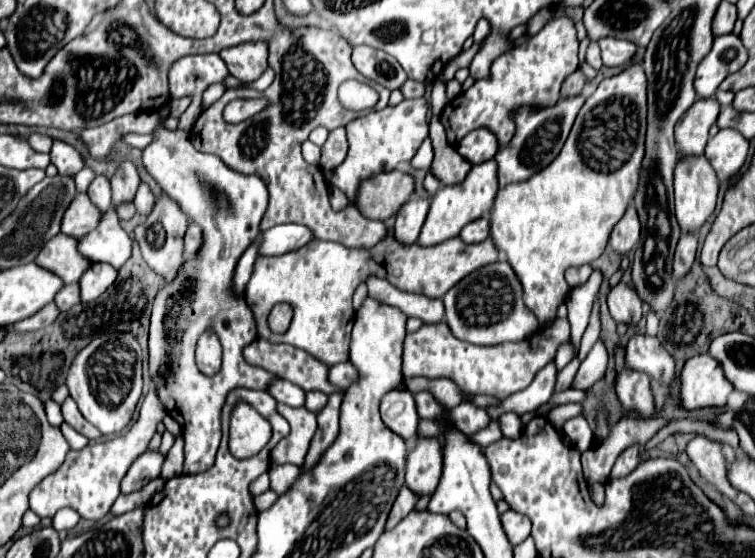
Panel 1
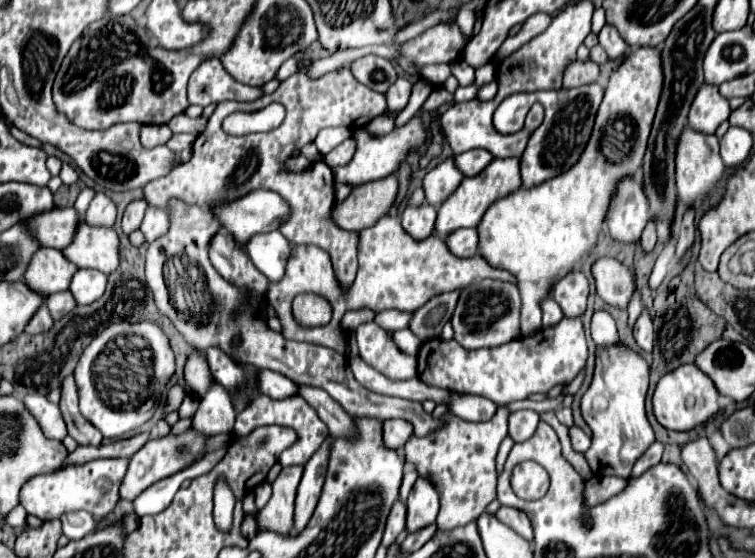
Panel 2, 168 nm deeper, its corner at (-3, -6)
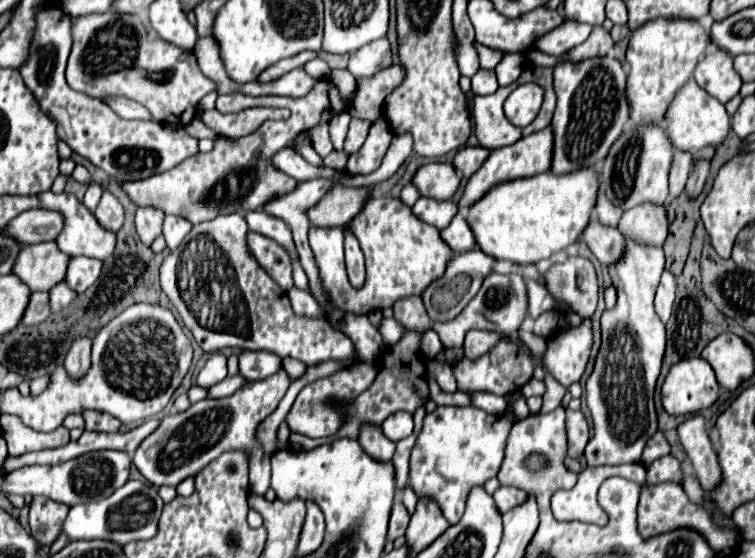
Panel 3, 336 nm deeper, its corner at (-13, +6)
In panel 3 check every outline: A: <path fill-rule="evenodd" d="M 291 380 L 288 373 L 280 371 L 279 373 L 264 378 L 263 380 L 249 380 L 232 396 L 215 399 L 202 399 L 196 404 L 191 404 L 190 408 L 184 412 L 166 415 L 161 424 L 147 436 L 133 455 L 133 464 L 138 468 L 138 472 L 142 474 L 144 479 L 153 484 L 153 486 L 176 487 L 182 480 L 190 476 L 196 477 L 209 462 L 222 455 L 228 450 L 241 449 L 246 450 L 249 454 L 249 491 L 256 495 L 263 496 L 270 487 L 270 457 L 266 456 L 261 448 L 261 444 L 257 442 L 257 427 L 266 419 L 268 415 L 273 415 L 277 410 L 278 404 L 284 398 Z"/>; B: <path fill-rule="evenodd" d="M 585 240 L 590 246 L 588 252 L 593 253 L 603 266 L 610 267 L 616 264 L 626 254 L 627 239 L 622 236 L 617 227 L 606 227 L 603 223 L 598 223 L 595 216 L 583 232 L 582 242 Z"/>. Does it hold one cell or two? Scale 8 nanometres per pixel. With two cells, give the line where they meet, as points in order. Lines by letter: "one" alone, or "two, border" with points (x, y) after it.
A: one
B: one

